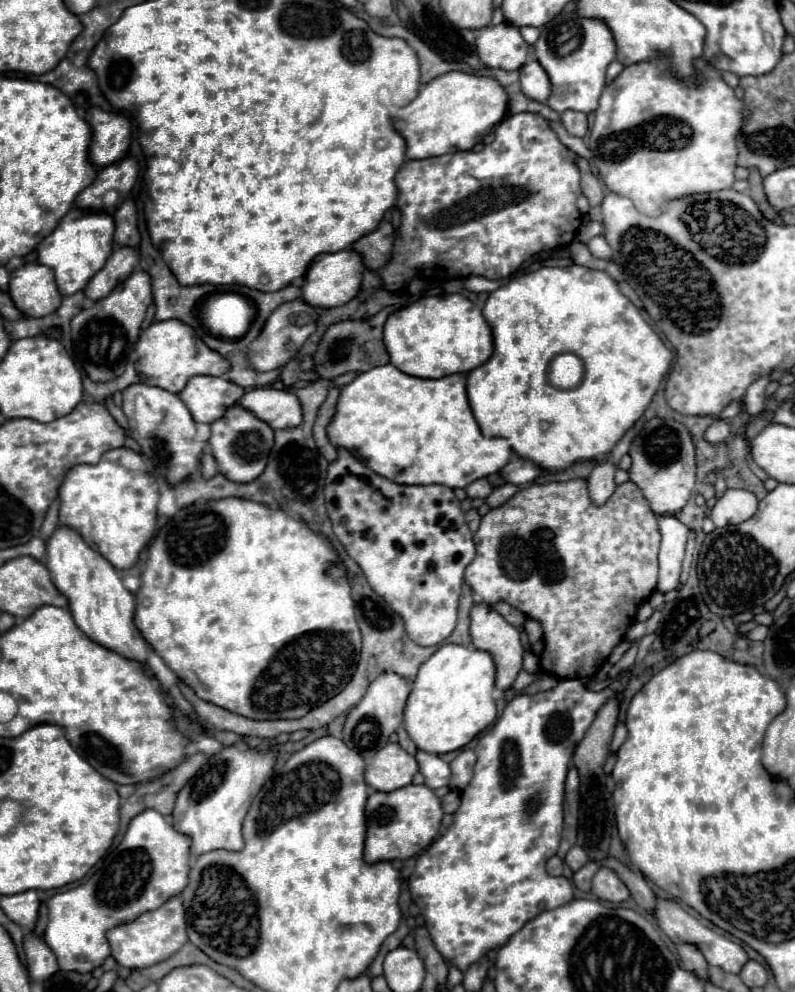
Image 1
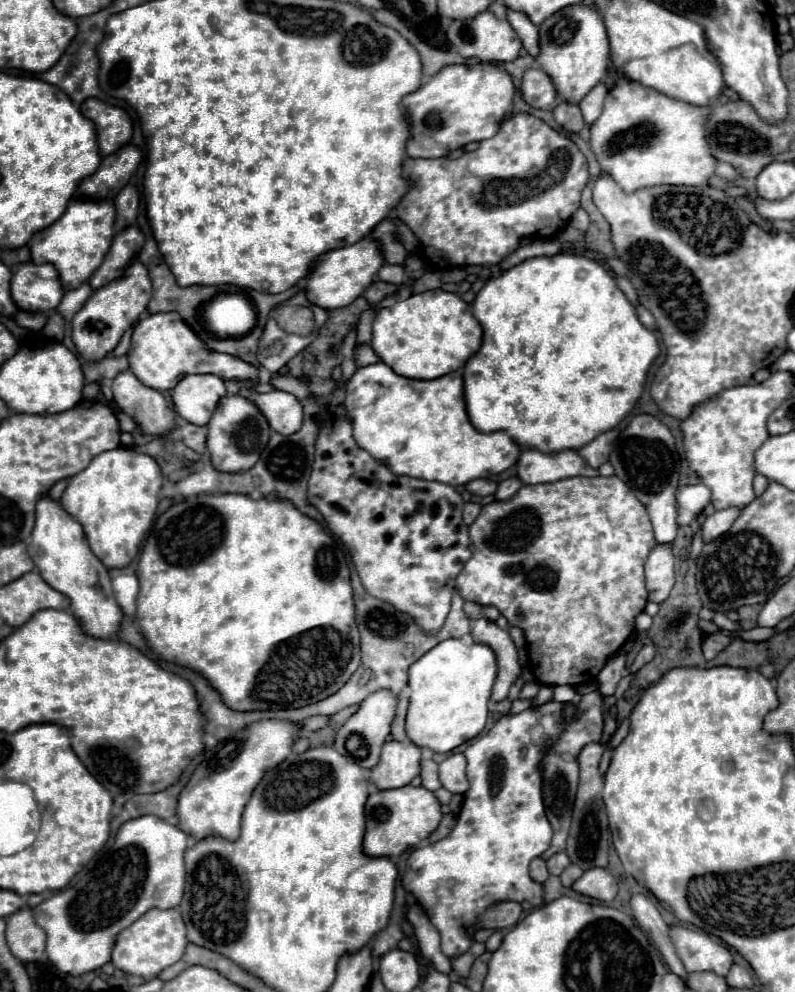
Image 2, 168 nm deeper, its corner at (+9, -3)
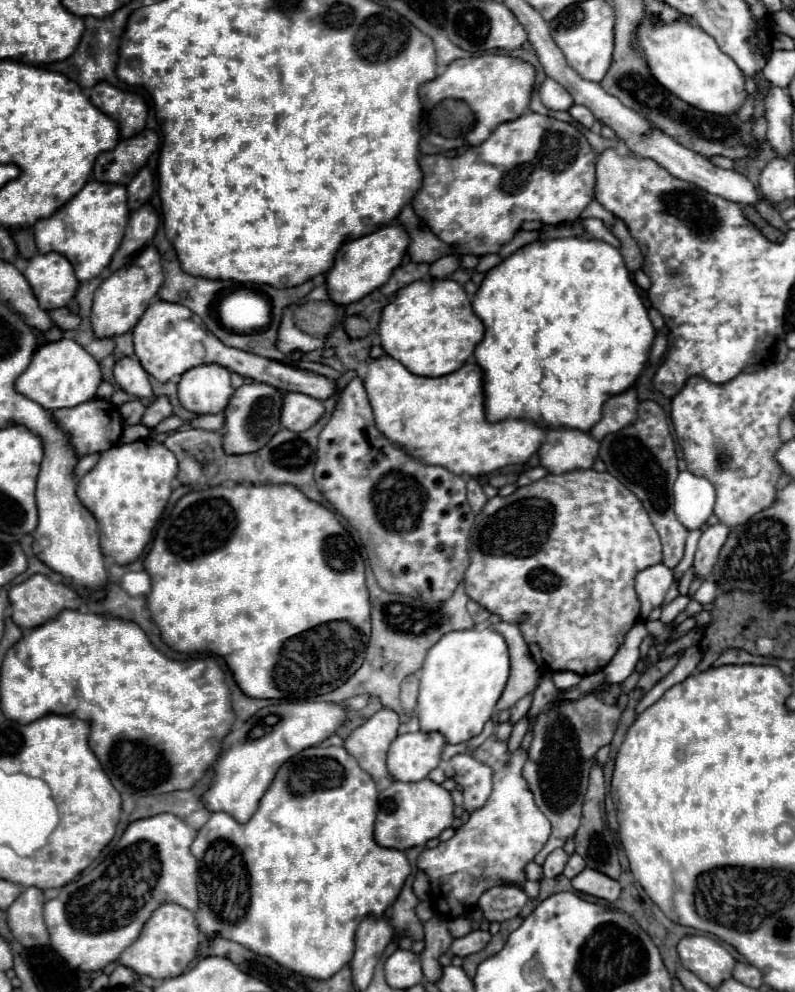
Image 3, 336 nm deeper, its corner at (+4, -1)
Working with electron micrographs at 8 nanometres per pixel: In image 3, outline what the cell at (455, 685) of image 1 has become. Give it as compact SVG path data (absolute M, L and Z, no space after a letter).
M493 627L453 631L429 649L421 669L417 717L421 729L445 733L447 743L467 741L483 731L509 679L509 651Z

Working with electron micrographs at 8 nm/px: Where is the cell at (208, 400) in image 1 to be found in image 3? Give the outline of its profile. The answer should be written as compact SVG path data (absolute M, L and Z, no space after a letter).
M217 363L193 367L179 377L179 401L197 415L221 413L233 391L229 369Z

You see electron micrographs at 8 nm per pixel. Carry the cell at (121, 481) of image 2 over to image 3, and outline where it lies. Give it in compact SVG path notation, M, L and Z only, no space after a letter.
M149 437L145 441L139 439L103 451L99 463L79 479L77 495L97 517L101 529L101 551L109 561L129 565L143 553L153 527L171 497L175 475L175 455L163 443Z

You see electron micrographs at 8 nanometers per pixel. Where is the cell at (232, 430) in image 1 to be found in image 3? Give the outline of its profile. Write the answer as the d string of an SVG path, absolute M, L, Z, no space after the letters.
M251 383L251 385L241 385L227 409L225 409L225 433L223 433L223 449L227 453L255 453L267 441L279 431L281 427L281 407L283 407L283 391L277 387L271 387L267 383Z

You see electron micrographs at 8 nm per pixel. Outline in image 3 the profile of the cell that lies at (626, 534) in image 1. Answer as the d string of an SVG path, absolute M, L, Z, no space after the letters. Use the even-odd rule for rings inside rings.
M577 469L577 471L567 471L561 475L547 475L541 481L519 487L515 493L511 493L507 497L497 495L493 499L489 499L485 503L485 507L481 509L481 513L477 513L477 517L475 517L471 537L469 537L469 559L471 559L471 563L465 571L465 591L473 601L477 601L489 613L499 615L501 621L519 625L525 641L539 645L541 655L547 661L551 671L575 671L579 675L591 675L591 673L601 671L613 659L613 655L621 647L627 631L637 623L639 601L635 595L635 575L651 565L661 563L661 541L641 505L641 501L637 501L637 497L633 497L633 493L629 493L629 489L625 489L625 485L621 485L607 471L599 473L593 469ZM521 615L527 615L527 619L519 623Z

